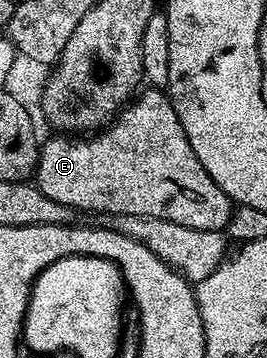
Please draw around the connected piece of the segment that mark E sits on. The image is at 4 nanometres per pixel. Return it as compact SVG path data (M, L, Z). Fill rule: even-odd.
M160 88L145 91L144 95L141 93L133 97L99 132L91 136L52 136L56 138L43 143L40 158L36 161L34 184L42 196L50 196L50 200L69 206L73 212L85 210L88 214L105 216L150 216L182 224L182 228L224 230L232 219L232 199L218 188L218 184L214 184L214 180L210 180L210 172L206 172L206 168L202 168L202 160L194 156L190 140L186 140L186 132L182 132L182 120L178 120L178 112L174 112L167 93Z

